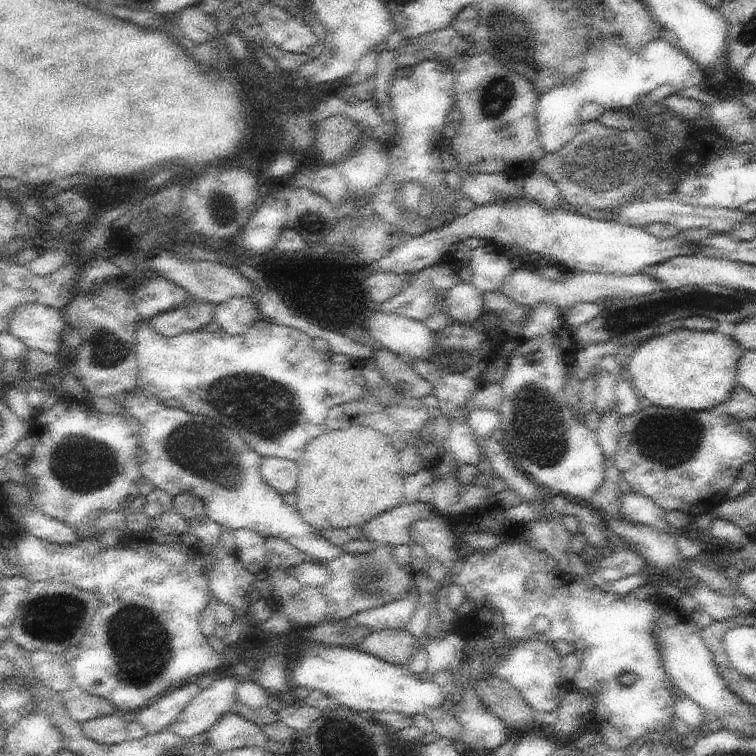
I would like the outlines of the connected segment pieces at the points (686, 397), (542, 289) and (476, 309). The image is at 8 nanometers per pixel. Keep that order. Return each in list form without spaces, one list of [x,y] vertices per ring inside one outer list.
[[[686,327],[675,329],[665,335],[651,336],[646,342],[636,345],[626,362],[625,374],[629,376],[640,397],[646,397],[653,405],[681,411],[709,411],[721,402],[726,402],[738,385],[737,366],[745,350],[730,335],[717,330],[697,331]]]
[[[518,264],[499,286],[499,290],[512,298],[517,305],[526,305],[532,308],[540,303],[550,303],[556,306],[562,316],[578,303],[598,303],[606,298],[631,299],[649,295],[660,289],[664,290],[663,285],[649,272],[638,272],[635,275],[574,272],[557,281],[556,279],[542,278],[538,271],[521,268]]]
[[[458,281],[445,299],[451,320],[462,324],[475,323],[486,311],[482,295],[471,282]]]

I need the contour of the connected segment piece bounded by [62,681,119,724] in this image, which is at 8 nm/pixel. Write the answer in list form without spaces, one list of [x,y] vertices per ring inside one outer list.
[[[76,681],[72,682],[70,688],[65,690],[62,696],[70,716],[80,724],[90,719],[114,715],[119,712],[110,700],[80,688]]]

